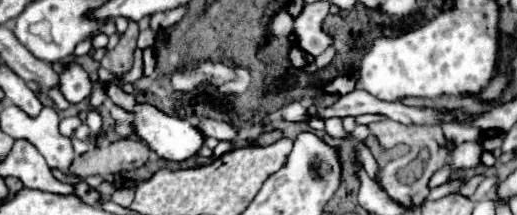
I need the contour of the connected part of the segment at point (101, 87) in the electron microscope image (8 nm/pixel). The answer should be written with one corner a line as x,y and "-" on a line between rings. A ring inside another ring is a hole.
97,80
97,82
93,82
91,94
89,94
89,104
91,104
91,108
97,110
99,106
103,106
103,104
109,100
109,96
107,96
107,86
109,86
111,82
115,82
115,80
109,80
109,82

